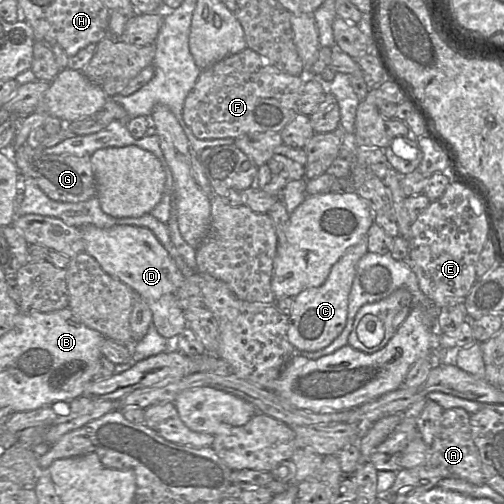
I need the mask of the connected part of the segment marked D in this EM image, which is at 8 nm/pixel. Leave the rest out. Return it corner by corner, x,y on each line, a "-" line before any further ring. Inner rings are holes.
86,225
77,228
80,228
84,239
84,252
92,256
107,274
128,285
145,300
152,311
152,322
161,336
173,338
186,328
184,311
176,300
176,291
184,276
150,229
132,225
110,228

